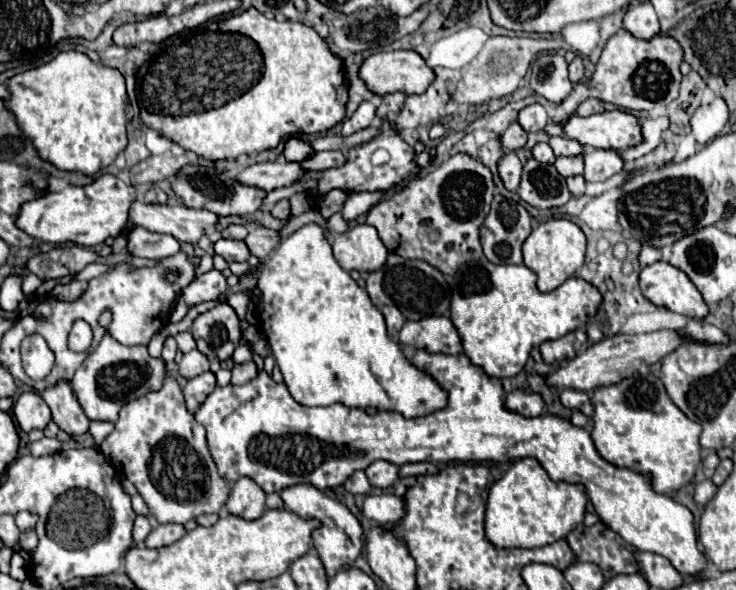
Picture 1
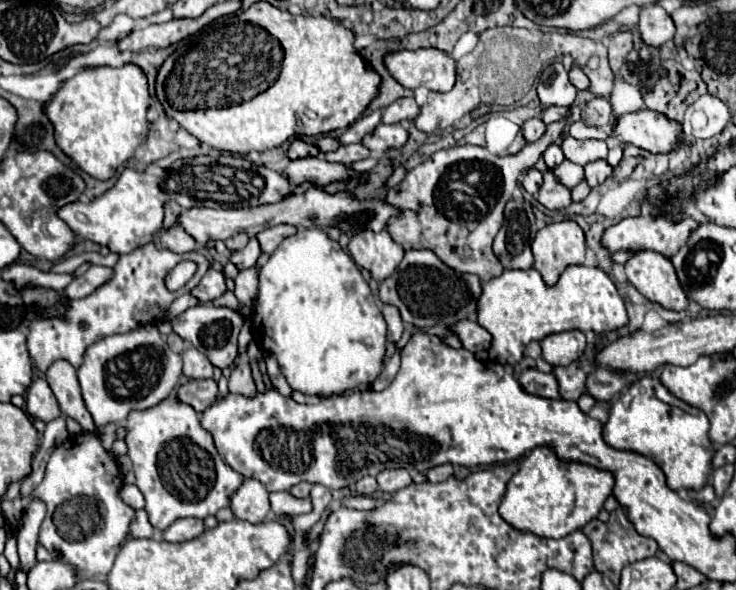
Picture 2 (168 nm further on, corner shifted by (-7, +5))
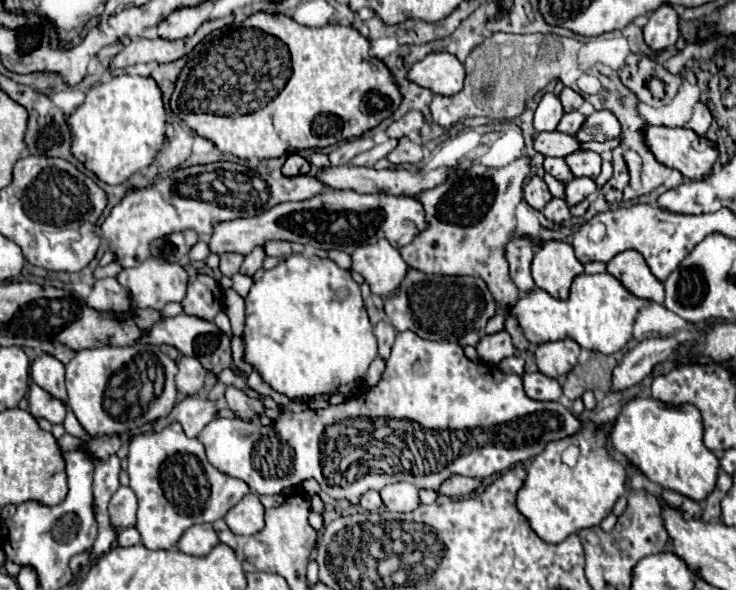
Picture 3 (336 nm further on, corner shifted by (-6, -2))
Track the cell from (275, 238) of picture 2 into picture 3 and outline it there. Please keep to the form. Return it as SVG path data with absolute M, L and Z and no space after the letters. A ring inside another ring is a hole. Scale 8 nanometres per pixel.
M270 240L264 244L264 250L266 250L266 256L276 256L276 258L286 258L294 252L302 252L304 248L300 244L294 244L294 242L284 242L284 240Z

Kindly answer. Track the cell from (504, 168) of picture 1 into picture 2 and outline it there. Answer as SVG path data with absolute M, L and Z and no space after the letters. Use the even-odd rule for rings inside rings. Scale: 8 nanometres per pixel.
M535 167L529 169L525 175L523 175L523 189L531 195L535 195L539 191L539 187L543 185L543 173L537 171Z

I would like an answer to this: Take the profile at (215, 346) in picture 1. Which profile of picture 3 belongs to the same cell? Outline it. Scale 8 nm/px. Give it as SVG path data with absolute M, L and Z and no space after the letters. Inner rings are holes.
M180 314L174 318L162 318L160 322L156 322L152 326L152 330L148 332L148 336L142 338L142 342L152 342L152 344L170 344L174 348L178 348L184 356L194 356L200 360L200 364L212 372L212 374L220 374L224 368L232 366L232 350L230 350L230 336L224 334L214 322L202 320L198 316L190 316L190 314Z

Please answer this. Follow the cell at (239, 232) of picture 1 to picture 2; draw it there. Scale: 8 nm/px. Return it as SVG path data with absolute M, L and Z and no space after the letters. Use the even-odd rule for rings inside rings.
M237 233L235 237L229 237L225 241L225 245L227 245L229 251L239 251L239 249L243 249L247 245L247 241L249 241L249 237L245 233Z

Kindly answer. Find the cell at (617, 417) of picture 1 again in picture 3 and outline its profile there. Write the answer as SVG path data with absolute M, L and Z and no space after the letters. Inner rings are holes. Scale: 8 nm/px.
M638 396L622 406L610 440L648 480L700 502L714 490L720 468L718 458L704 446L702 434L704 424L696 406L668 406L660 400Z

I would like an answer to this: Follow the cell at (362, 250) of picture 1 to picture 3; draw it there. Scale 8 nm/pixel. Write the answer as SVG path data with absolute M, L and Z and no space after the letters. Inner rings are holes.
M378 240L372 246L360 246L354 250L352 270L364 276L374 294L388 296L398 288L402 276L406 276L408 264L388 240Z

